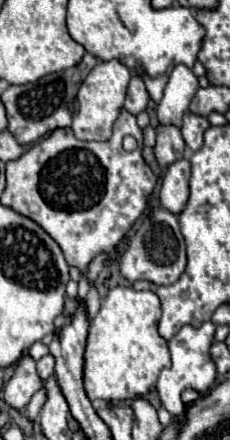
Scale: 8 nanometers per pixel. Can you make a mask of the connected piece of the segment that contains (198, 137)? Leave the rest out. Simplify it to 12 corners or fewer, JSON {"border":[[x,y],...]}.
{"border":[[184,115],[182,135],[192,151],[204,143],[208,119],[200,115]]}

